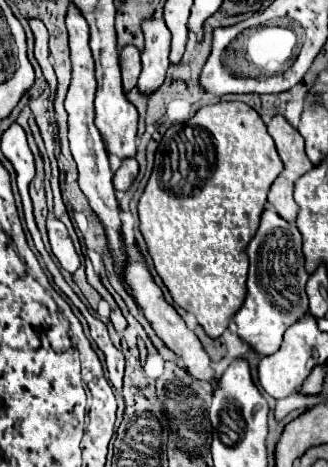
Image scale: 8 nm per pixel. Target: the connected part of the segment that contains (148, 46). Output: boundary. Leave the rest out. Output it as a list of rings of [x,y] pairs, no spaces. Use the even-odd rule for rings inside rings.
[[[151,16],[141,22],[141,30],[145,36],[145,50],[141,54],[143,70],[139,74],[137,88],[145,94],[155,92],[163,80],[169,66],[169,46],[171,46],[171,32],[167,30],[165,22]]]

